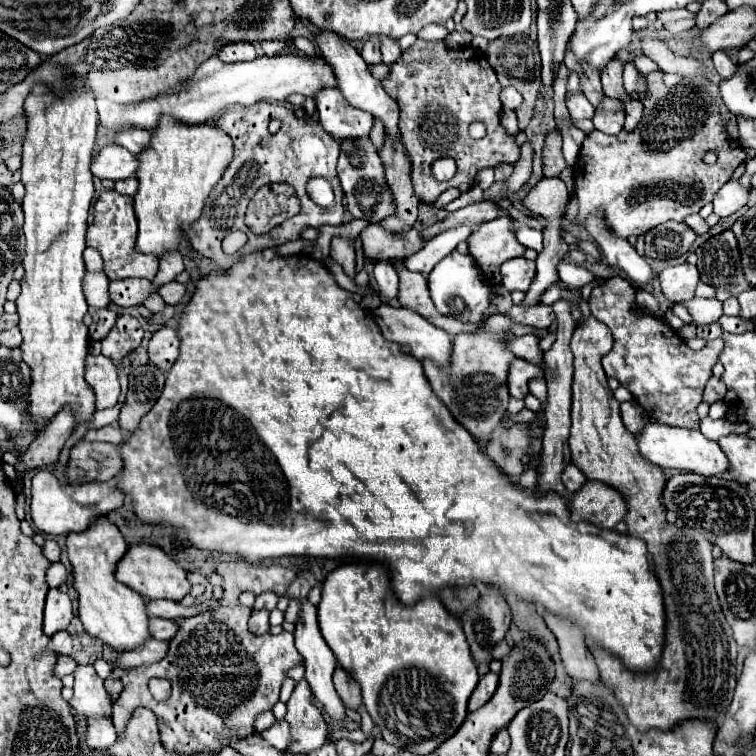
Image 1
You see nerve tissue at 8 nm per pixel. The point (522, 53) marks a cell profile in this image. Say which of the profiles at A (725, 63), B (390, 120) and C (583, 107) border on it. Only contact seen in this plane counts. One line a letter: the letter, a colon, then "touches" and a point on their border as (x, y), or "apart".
A: apart
B: apart
C: apart

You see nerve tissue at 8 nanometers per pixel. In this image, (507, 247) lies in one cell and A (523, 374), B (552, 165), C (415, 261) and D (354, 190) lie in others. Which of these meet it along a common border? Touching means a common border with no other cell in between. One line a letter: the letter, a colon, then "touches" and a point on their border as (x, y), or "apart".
A: apart
B: apart
C: touches (471, 234)
D: apart

